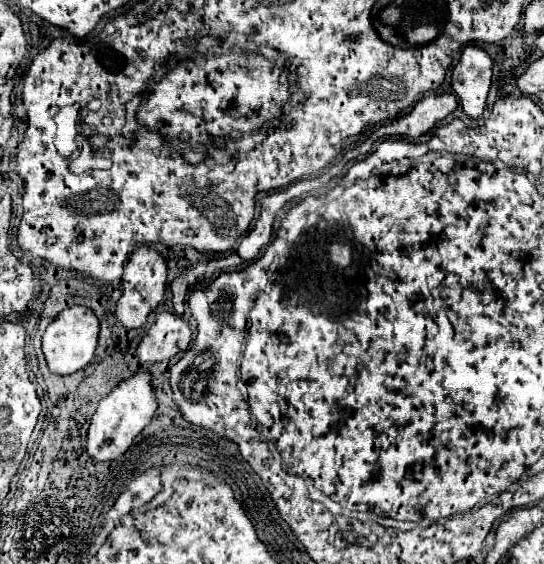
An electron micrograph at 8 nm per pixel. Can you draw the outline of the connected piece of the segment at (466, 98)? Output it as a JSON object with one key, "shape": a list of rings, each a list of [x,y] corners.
{"shape":[[[467,46],[453,68],[451,86],[463,110],[471,118],[479,118],[485,110],[487,92],[493,76],[493,60],[479,46]]]}

